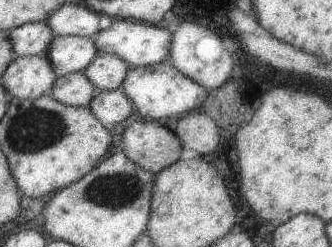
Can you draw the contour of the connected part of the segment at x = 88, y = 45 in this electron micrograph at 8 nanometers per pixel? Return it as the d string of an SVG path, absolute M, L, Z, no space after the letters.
M55 37L49 45L47 59L57 77L83 73L85 67L97 57L97 47L89 37Z

